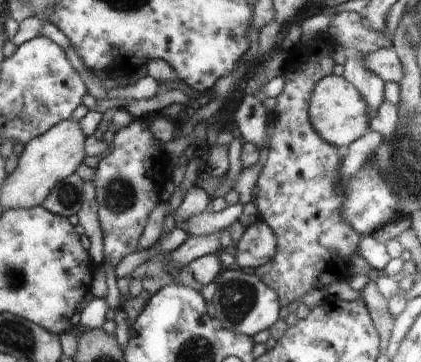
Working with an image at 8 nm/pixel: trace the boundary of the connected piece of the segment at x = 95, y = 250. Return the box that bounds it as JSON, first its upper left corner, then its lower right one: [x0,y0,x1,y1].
[77,182,104,267]

